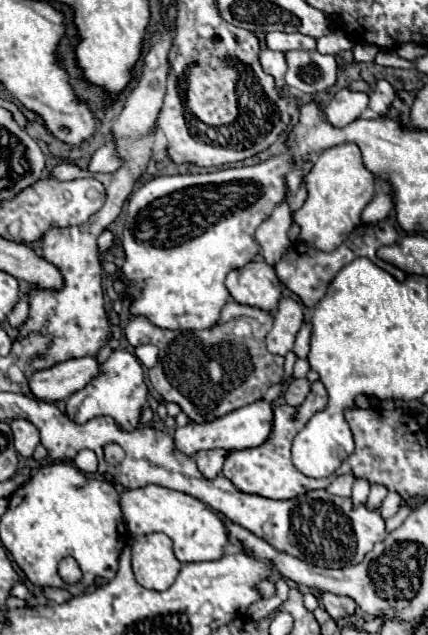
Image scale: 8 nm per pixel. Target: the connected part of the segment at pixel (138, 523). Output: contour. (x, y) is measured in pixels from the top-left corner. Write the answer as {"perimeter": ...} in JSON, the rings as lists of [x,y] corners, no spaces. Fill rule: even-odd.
{"perimeter":[[[146,485],[142,489],[128,489],[120,497],[128,531],[138,537],[140,533],[166,533],[174,541],[174,553],[178,561],[214,561],[224,555],[224,547],[230,543],[224,521],[200,499],[172,491],[160,485]]]}

